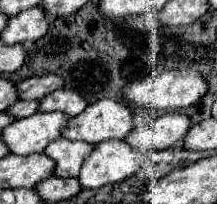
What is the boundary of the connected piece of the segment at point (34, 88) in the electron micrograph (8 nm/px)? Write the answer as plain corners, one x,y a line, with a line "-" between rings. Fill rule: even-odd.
42,75
42,77
30,77
16,83
18,99
42,99
50,91
56,91
62,87
62,79
58,75

